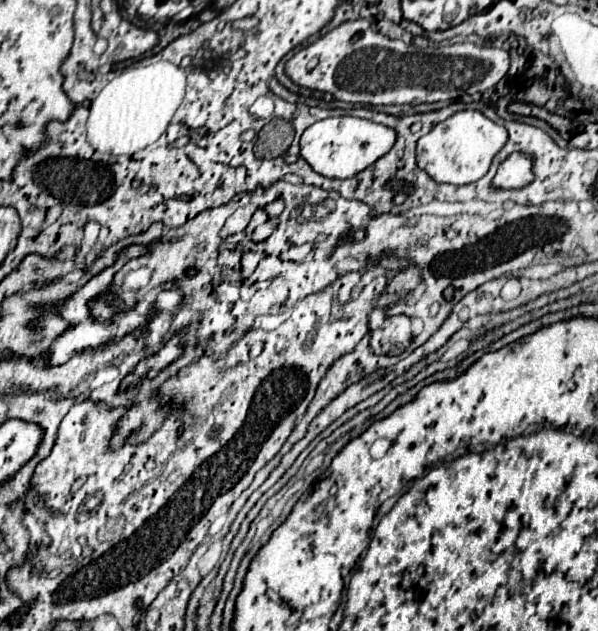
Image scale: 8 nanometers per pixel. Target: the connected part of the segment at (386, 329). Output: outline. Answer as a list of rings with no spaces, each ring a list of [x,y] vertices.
[[[396,315],[386,317],[382,327],[372,333],[370,345],[380,355],[400,355],[410,345],[410,339],[412,339],[410,317]]]

